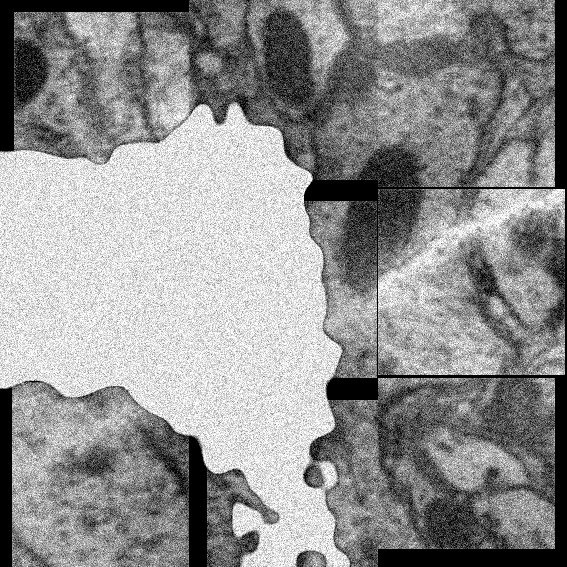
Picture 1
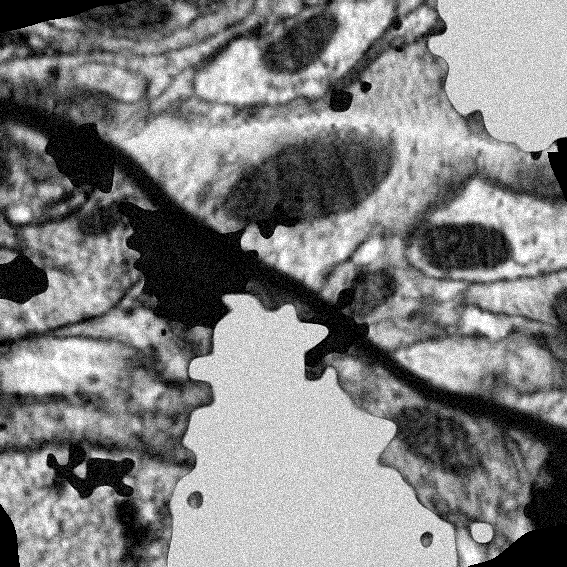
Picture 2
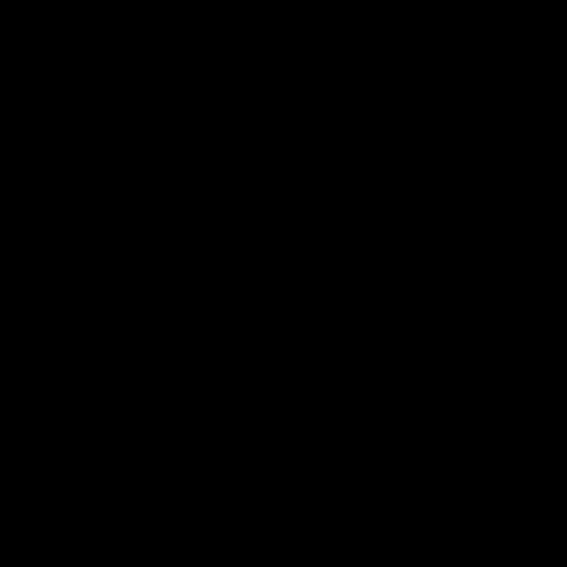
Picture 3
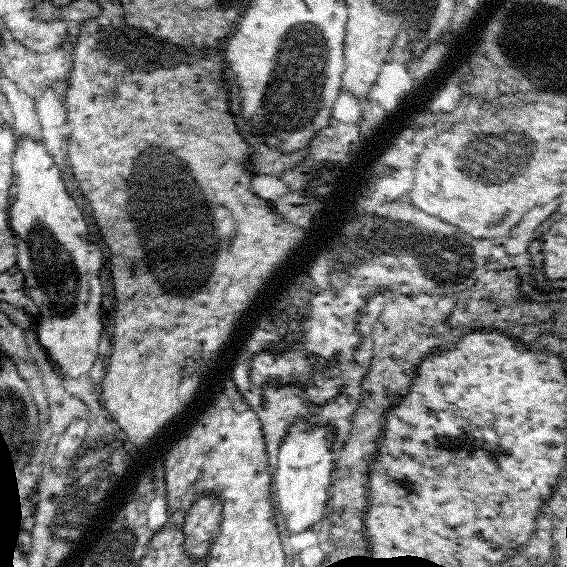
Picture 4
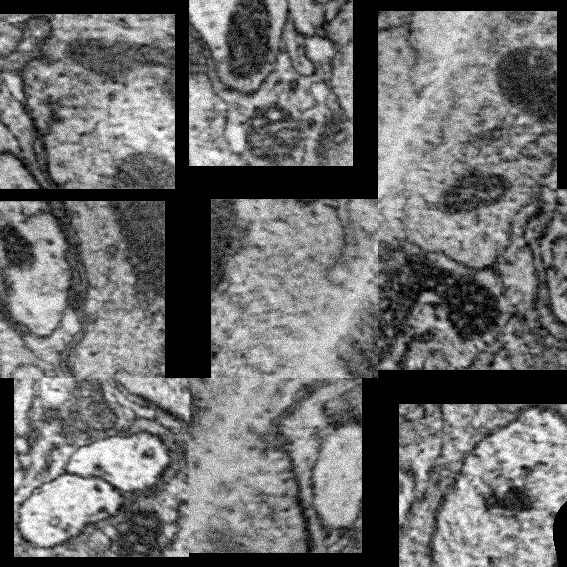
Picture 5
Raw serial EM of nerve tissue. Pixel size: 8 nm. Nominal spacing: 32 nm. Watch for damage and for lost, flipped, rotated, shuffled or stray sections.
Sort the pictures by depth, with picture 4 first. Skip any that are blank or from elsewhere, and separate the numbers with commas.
4, 2, 1, 5

